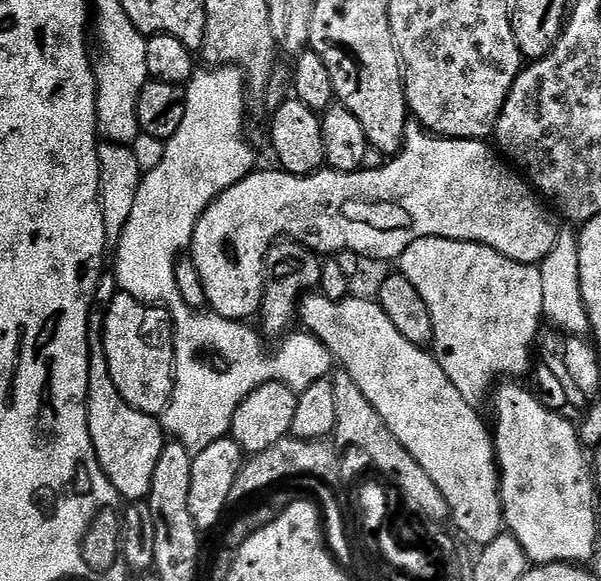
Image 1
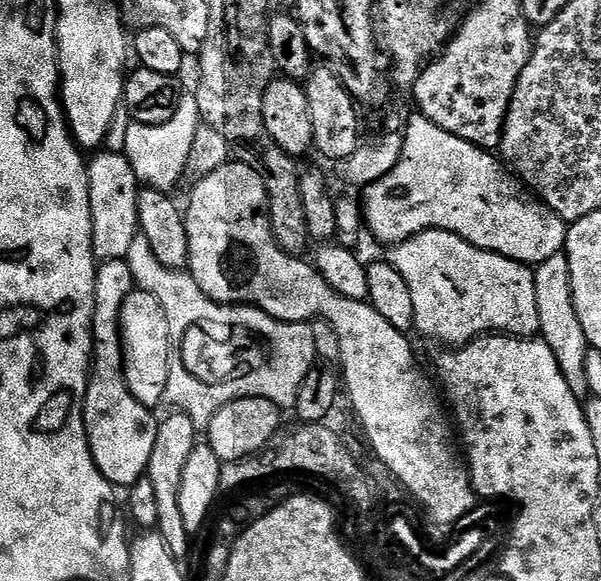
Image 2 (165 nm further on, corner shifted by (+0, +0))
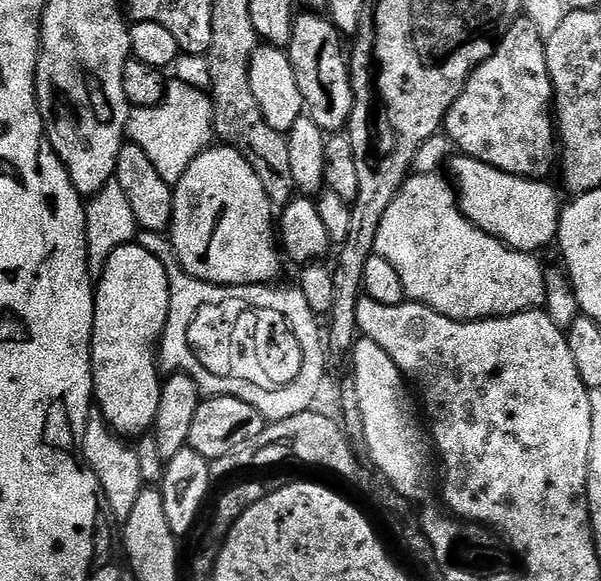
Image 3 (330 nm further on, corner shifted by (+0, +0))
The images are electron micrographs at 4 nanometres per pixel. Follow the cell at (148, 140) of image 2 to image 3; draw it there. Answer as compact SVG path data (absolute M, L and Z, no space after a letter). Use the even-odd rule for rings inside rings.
M173 79L158 106L132 108L128 113L126 136L131 143L142 146L157 168L162 182L175 186L186 174L190 162L206 151L214 140L212 127L212 97L184 80Z

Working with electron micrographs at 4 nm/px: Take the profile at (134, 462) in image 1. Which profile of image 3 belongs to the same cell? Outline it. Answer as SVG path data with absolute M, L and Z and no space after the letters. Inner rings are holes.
M138 242L123 244L110 254L94 291L92 394L99 415L116 435L139 438L155 425L158 414L162 387L158 345L170 314L168 271Z

